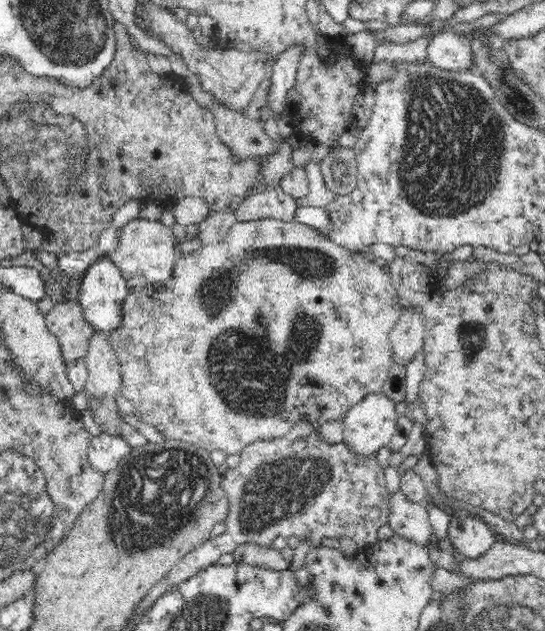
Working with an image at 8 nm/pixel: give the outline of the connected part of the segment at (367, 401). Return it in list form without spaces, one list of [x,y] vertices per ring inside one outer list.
[[[380,393],[368,395],[346,412],[342,422],[343,444],[349,453],[357,457],[372,457],[376,456],[382,447],[387,447],[399,416],[394,407],[395,403],[384,396],[384,393]]]

